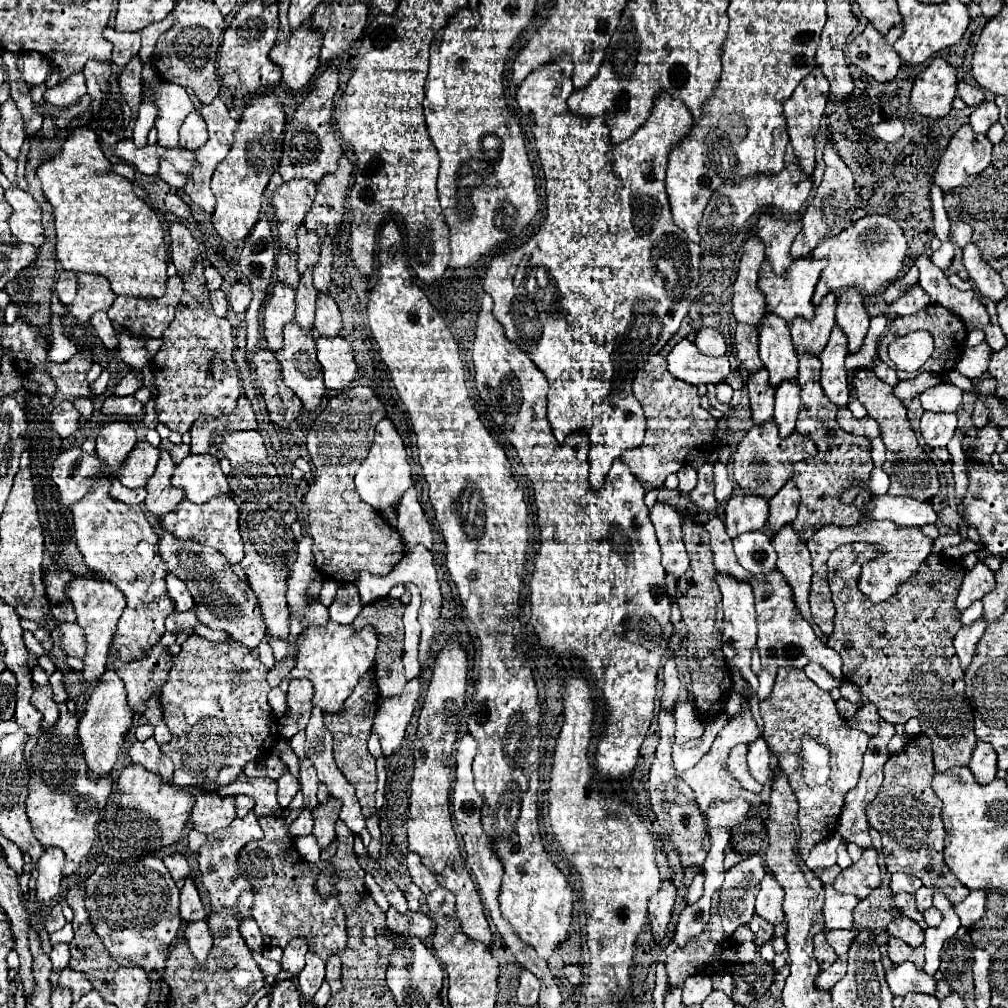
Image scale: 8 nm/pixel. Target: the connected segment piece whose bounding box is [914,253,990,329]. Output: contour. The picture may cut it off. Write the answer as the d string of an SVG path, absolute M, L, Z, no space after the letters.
M928 253L918 255L914 261L920 269L920 287L930 295L932 303L938 303L946 307L948 311L956 313L968 329L970 321L978 321L980 325L990 323L990 315L982 303L982 299L974 291L960 291L948 283L948 277L944 271L940 271L928 257Z

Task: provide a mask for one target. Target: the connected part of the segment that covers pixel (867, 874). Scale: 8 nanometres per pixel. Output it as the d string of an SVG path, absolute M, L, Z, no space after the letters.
M874 847L864 849L862 857L836 877L834 887L838 893L852 893L858 899L868 897L880 885L880 869L876 857L878 853Z

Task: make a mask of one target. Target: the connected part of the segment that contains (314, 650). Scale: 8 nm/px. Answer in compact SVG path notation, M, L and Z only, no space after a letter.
M328 621L326 625L310 625L298 639L298 657L296 667L292 669L292 677L304 677L314 685L314 705L328 713L338 713L346 701L346 697L356 687L358 679L374 665L376 653L376 629L366 625L362 629L354 629L352 625L340 625Z

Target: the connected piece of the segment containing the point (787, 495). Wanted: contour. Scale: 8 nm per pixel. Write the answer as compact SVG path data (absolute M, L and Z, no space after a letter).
M788 481L768 503L770 503L770 517L768 517L770 531L776 533L782 525L792 523L796 519L800 505L800 491L792 481Z

